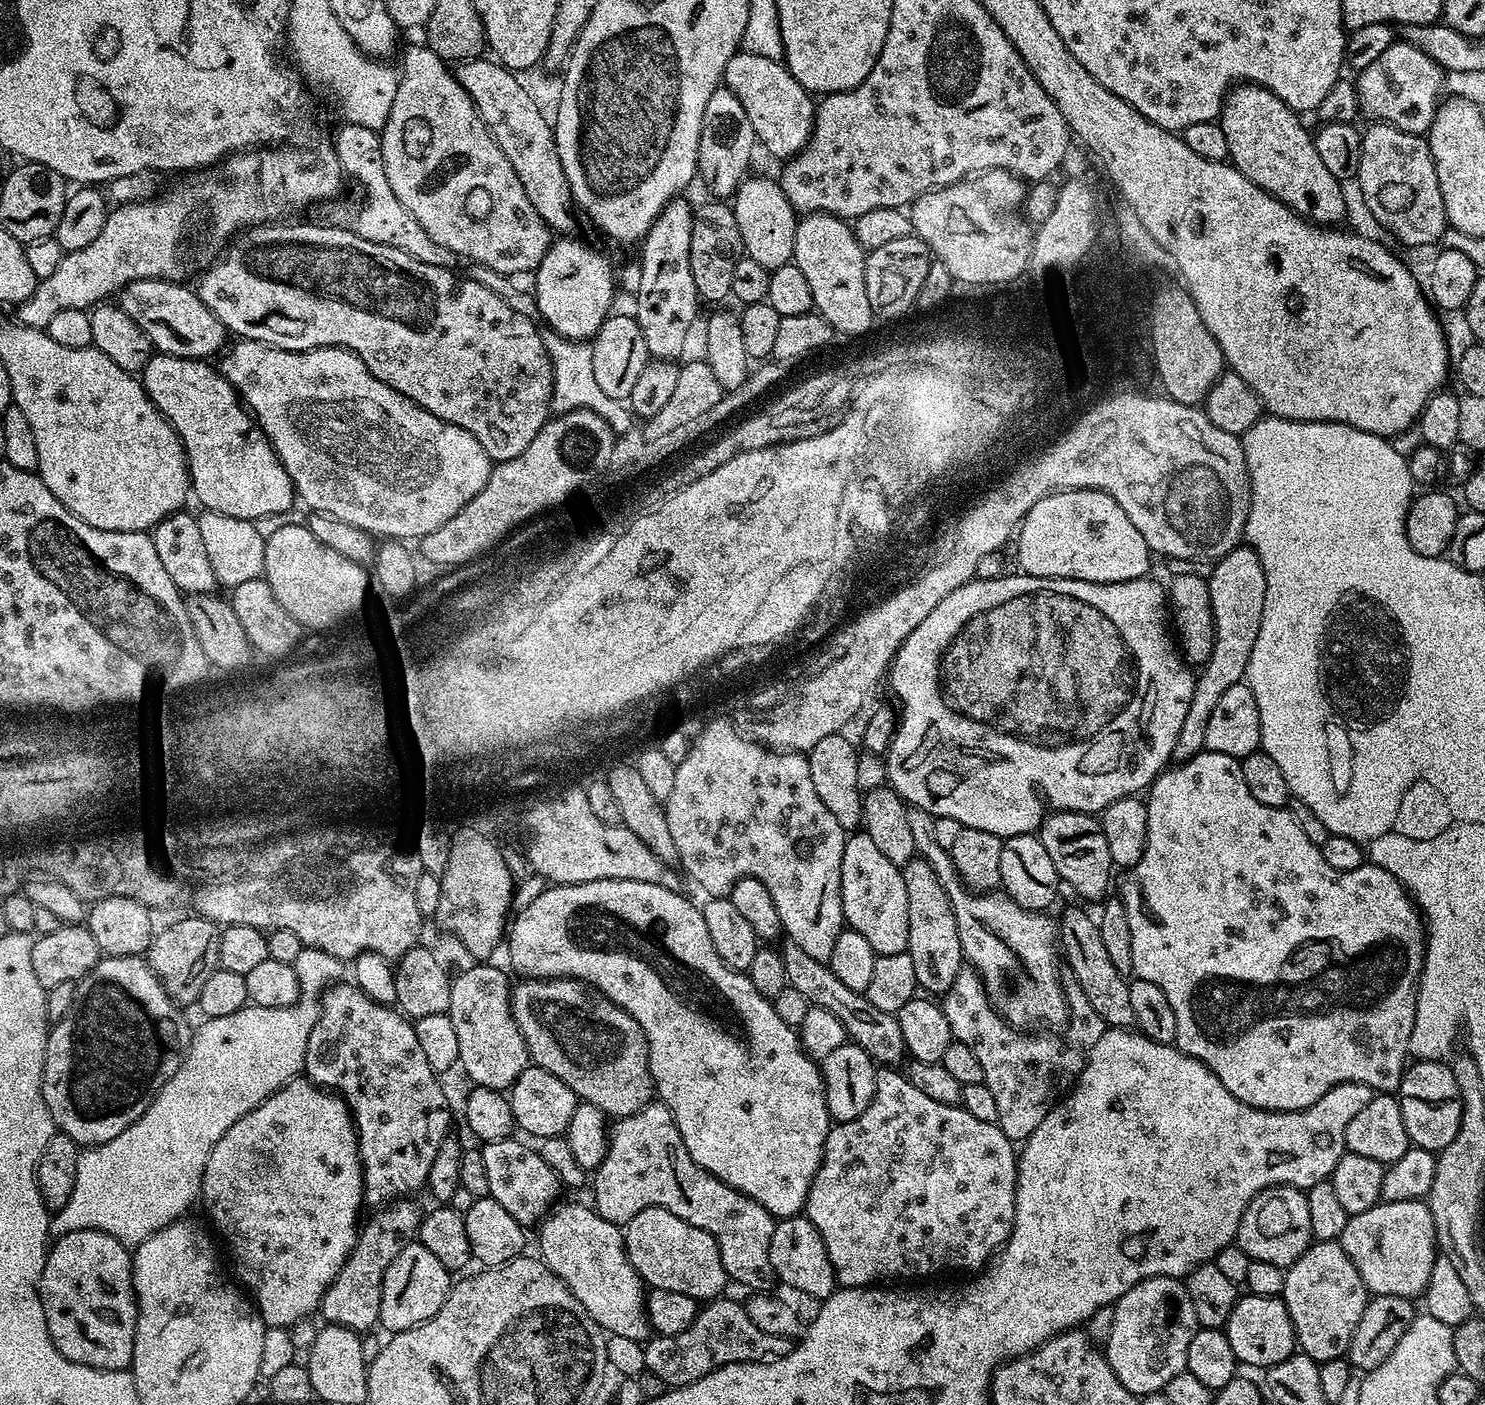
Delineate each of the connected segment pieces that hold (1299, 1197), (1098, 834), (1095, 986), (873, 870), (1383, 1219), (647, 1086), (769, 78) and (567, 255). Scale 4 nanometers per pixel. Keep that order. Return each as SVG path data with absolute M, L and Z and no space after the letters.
M1287 1186L1263 1188L1246 1206L1234 1243L1252 1260L1270 1262L1287 1270L1313 1243L1310 1210L1301 1189Z
M1049 811L1040 824L1038 835L1054 861L1054 870L1058 870L1061 881L1067 887L1069 884L1084 900L1100 902L1109 895L1108 883L1112 880L1114 865L1110 858L1110 845L1093 813Z
M1068 908L1058 916L1058 944L1062 949L1062 960L1070 971L1071 979L1082 986L1082 994L1090 1001L1090 1006L1098 1013L1108 1028L1131 1029L1136 1023L1134 1010L1130 1007L1129 981L1110 962L1106 945L1102 943L1100 925L1080 908Z
M852 834L844 841L842 850L842 878L840 879L840 893L842 894L842 910L845 925L851 931L862 934L866 942L876 951L877 956L886 954L902 954L908 951L906 942L906 882L904 873L890 858L885 858L874 846L874 841L863 834Z
M1385 1200L1362 1214L1349 1216L1346 1230L1342 1230L1339 1241L1342 1250L1346 1250L1350 1262L1354 1262L1369 1293L1378 1296L1419 1297L1430 1282L1430 1270L1434 1268L1438 1255L1434 1218L1424 1200L1407 1200L1406 1202Z
M524 978L519 981L512 990L512 1013L514 1014L514 1022L518 1022L518 1030L522 1034L522 1038L528 1047L529 1061L535 1067L546 1070L550 1074L554 1074L554 1078L562 1078L562 1082L566 1082L566 1086L570 1086L570 1090L574 1090L574 1094L585 1104L593 1104L598 1106L598 1110L602 1110L604 1115L609 1118L619 1118L629 1116L638 1110L642 1110L647 1104L653 1103L654 1085L652 1083L652 1065L648 1059L648 1043L644 1037L642 1026L638 1026L636 1019L630 1014L626 1014L624 1008L619 1008L610 998L606 998L599 990L585 982L585 980L569 980L567 978Z
M738 50L730 62L726 62L722 84L742 102L761 149L765 148L784 162L807 146L816 124L817 101L813 93L805 90L798 78L790 74L787 64L774 58L762 58L762 54Z
M572 238L553 239L548 253L534 269L534 295L540 311L540 320L549 329L568 340L588 342L613 311L616 272L612 269L611 262L598 249L591 248L580 240L568 239Z

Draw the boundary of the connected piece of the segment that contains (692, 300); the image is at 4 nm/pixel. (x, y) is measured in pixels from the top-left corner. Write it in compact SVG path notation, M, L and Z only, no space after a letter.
M677 198L671 200L666 207L658 214L658 218L650 226L650 230L644 235L640 248L640 281L636 284L636 309L634 315L638 326L642 330L642 334L646 338L646 346L648 347L649 357L657 360L670 360L675 361L679 352L683 350L688 344L688 335L692 332L692 327L696 324L696 315L700 312L700 304L702 305L702 298L696 292L694 286L694 274L690 274L690 230L692 229L692 213L694 211L693 205L688 205L684 198Z

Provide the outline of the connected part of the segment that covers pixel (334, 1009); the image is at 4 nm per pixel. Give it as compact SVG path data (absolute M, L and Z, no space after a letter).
M333 983L320 1001L320 1017L310 1030L310 1042L306 1042L303 1075L316 1087L334 1092L348 1103L364 1167L364 1204L387 1206L427 1185L430 1166L434 1166L442 1142L449 1139L452 1112L443 1086L436 1081L438 1074L426 1062L413 1021L395 1007L368 997L355 983L344 983Z

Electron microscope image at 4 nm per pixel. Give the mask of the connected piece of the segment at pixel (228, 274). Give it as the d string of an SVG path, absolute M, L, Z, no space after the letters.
M273 222L270 224L257 224L255 228L245 228L229 243L226 251L217 259L211 268L203 269L195 281L194 290L206 306L222 322L222 326L233 337L246 340L257 340L268 344L272 348L281 348L291 352L309 352L315 348L348 348L386 386L398 390L406 398L410 398L419 408L474 434L486 450L488 459L493 462L518 458L530 442L534 442L534 434L542 430L542 426L550 418L552 409L552 377L551 359L548 357L546 346L540 337L541 329L533 321L512 310L509 305L498 298L494 291L488 290L486 286L467 278L459 278L455 271L439 268L438 266L426 266L426 262L418 262L418 258L410 258L402 250L394 250L390 246L378 246L369 240L358 238L345 228L333 228L323 222L317 224L292 224L296 222Z

